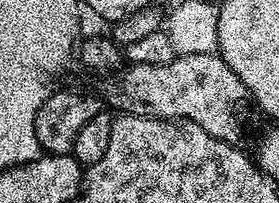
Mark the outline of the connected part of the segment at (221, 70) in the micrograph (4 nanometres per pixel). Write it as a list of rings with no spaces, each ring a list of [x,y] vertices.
[[[216,53],[177,55],[165,65],[132,65],[125,68],[119,77],[120,81],[114,82],[108,93],[113,110],[137,113],[139,117],[161,117],[167,121],[193,121],[206,131],[206,135],[214,135],[214,139],[222,139],[230,145],[236,145],[244,133],[244,101],[249,100],[248,89]]]

